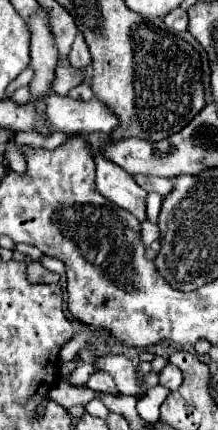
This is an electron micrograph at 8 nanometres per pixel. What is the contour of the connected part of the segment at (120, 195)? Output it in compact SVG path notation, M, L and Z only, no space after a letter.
M102 154L94 156L96 162L96 186L98 192L114 202L116 206L134 214L140 222L146 220L146 190L136 184L136 180L126 174L118 164L110 162Z

